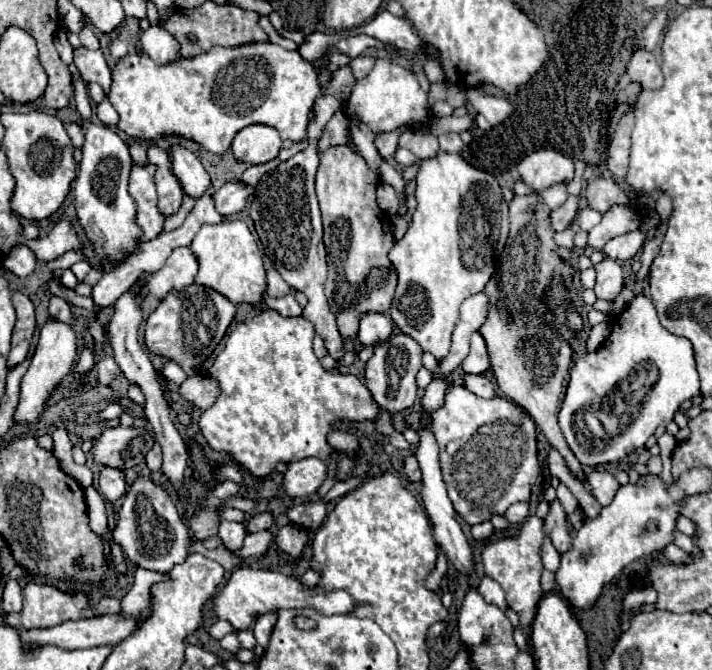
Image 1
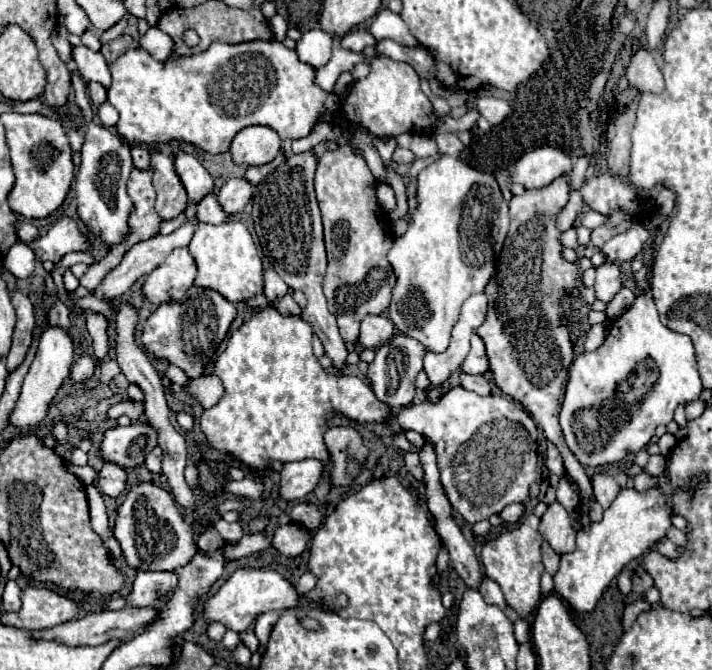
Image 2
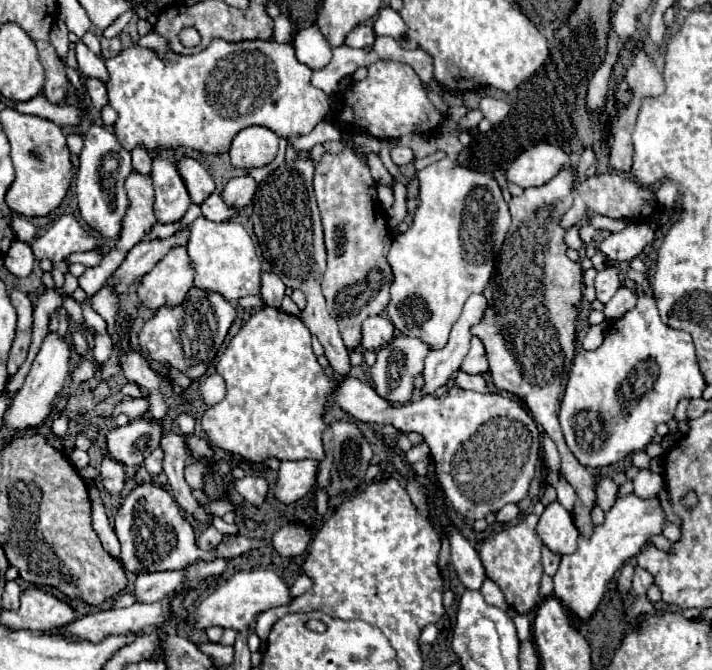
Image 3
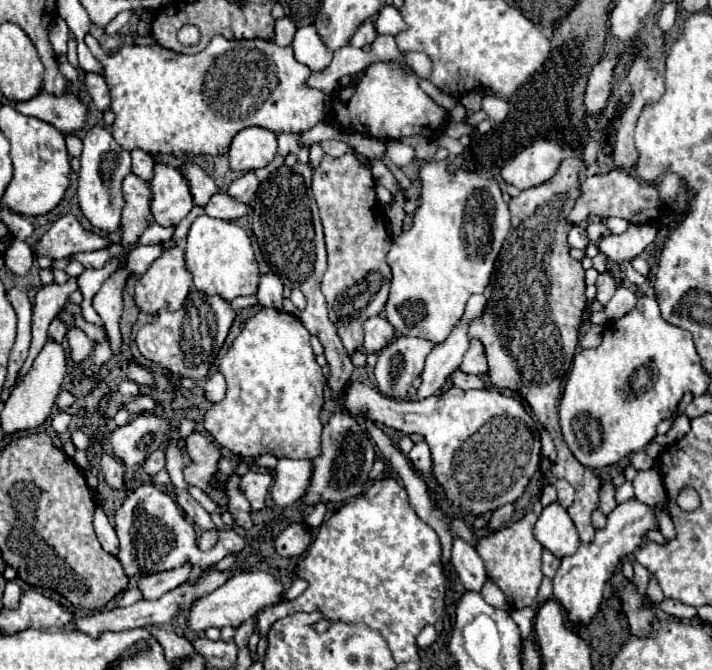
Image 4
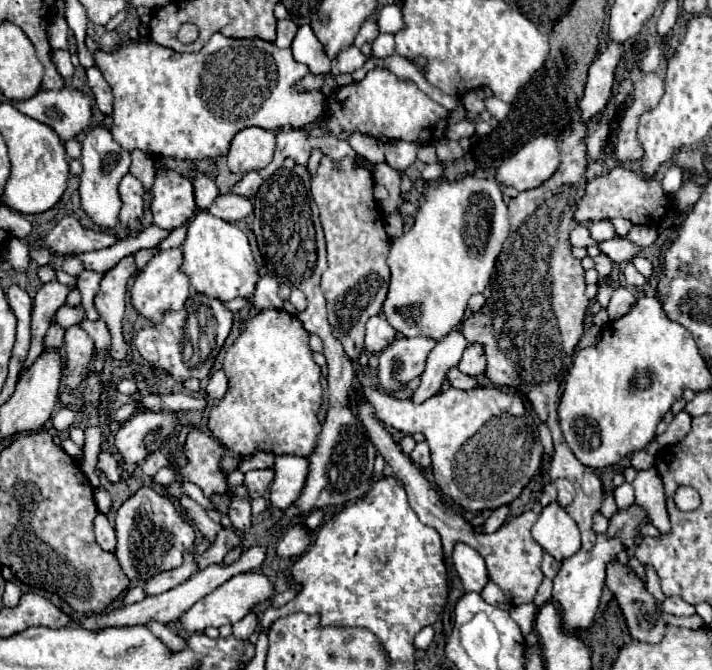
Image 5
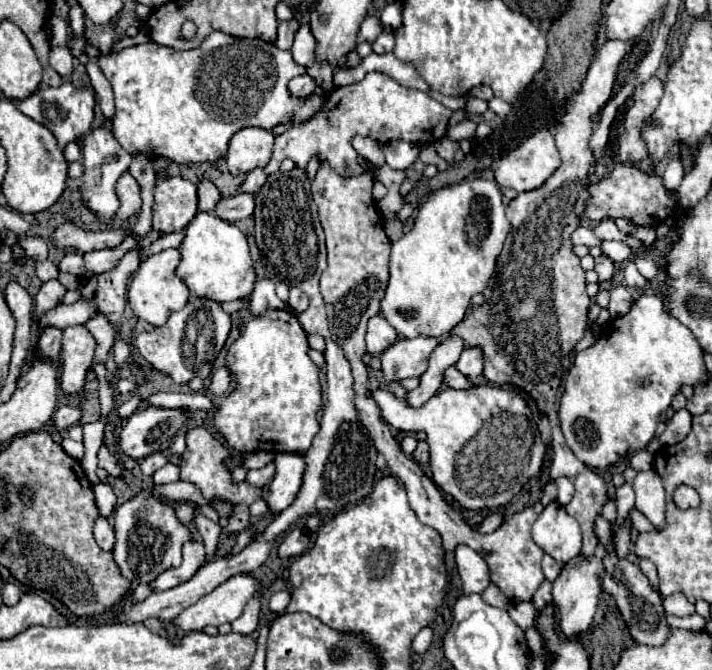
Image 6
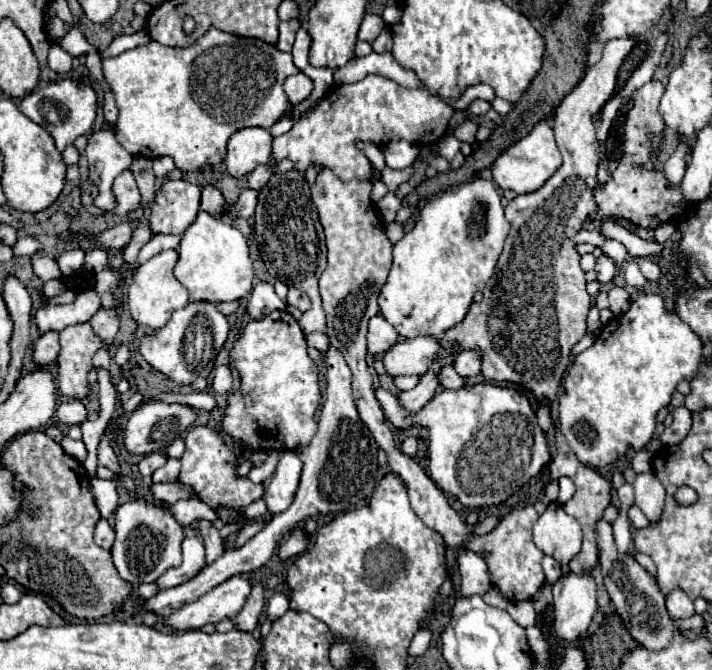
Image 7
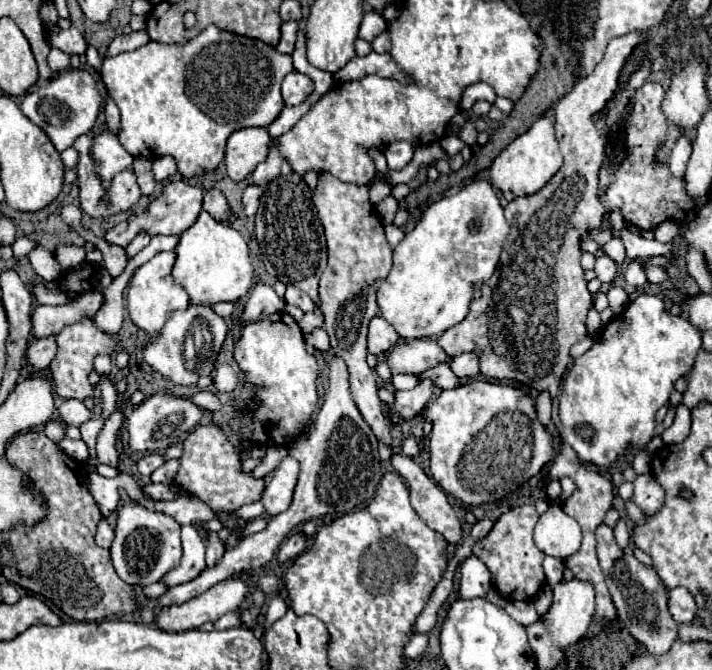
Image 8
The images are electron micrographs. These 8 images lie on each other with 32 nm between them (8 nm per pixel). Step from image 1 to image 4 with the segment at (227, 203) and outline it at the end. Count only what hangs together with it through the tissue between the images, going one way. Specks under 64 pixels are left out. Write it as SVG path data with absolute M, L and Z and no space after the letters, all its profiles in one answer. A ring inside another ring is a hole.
M246 172L242 178L236 178L230 182L226 194L234 200L240 200L244 204L250 204L254 200L254 194L256 194L256 188L258 188L258 178L254 178L252 172Z

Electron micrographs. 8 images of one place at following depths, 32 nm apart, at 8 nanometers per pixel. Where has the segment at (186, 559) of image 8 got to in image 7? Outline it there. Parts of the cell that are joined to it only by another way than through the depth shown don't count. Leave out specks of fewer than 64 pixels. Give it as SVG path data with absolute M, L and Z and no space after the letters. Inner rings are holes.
M190 526L186 528L186 538L182 542L182 552L184 552L184 558L182 558L182 564L178 568L170 568L168 572L164 572L160 576L160 580L156 580L158 588L160 590L166 590L166 588L174 588L178 584L184 584L188 582L190 578L194 578L200 568L204 568L204 546L202 546L202 540L198 538L196 530L192 530Z

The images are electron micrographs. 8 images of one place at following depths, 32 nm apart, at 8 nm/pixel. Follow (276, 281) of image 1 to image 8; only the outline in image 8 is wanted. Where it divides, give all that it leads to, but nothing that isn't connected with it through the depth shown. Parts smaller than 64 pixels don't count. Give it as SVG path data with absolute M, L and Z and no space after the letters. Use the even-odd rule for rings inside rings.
M258 282L248 296L242 318L248 322L258 322L258 320L268 318L274 312L282 312L284 306L286 306L286 302L282 298L278 298L278 294L274 292L272 286Z

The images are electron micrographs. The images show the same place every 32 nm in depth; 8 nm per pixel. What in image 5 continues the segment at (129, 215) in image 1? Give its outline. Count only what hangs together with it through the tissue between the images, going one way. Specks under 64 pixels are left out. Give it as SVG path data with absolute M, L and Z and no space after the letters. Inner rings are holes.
M104 126L90 128L82 140L82 174L80 174L80 202L82 210L88 214L88 218L100 226L112 230L118 224L118 214L122 208L122 200L118 194L118 184L122 176L130 170L130 154L116 144L110 130Z

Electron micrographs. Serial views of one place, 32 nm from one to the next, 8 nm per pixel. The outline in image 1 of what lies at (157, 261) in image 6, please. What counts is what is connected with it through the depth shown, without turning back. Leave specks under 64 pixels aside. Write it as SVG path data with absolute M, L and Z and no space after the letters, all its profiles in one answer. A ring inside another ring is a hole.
M190 246L176 248L168 256L166 266L148 276L146 288L150 294L158 296L160 300L168 292L182 294L182 290L178 290L178 286L190 286L196 278L196 272L198 272L198 260L196 260L194 252L190 250Z

